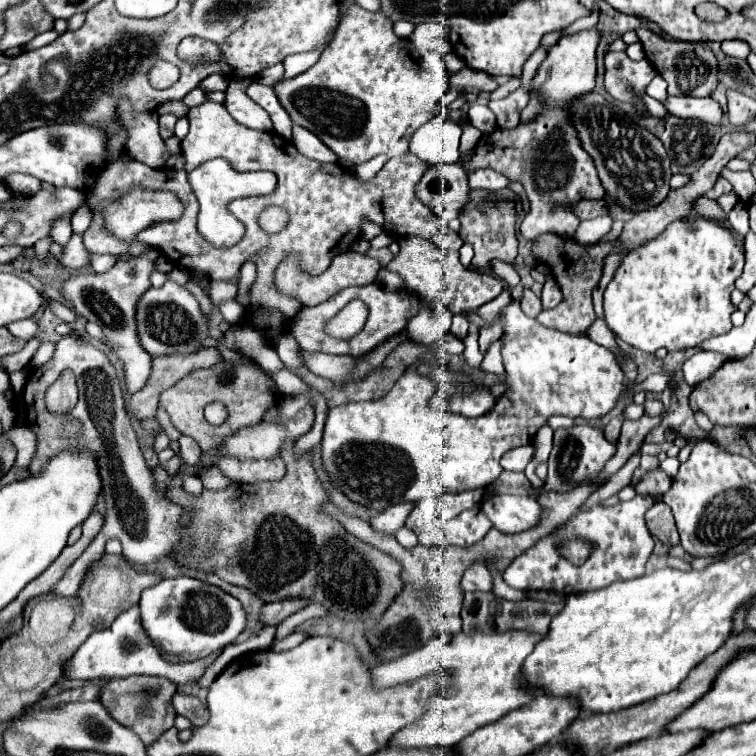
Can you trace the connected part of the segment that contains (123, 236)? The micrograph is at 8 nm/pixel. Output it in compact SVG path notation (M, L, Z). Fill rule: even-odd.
M118 200L110 206L104 206L102 208L102 214L104 214L104 222L106 222L106 228L120 240L126 240L126 242L132 242L134 236L148 228L150 224L154 222L162 222L162 220L178 220L178 216L182 214L182 202L180 200Z

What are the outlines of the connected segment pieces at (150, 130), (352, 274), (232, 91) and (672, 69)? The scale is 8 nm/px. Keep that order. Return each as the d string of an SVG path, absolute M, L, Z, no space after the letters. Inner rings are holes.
M120 100L118 116L122 118L128 140L124 144L124 154L132 156L138 162L144 162L152 168L160 168L166 164L166 146L158 134L158 114L156 112L142 112L134 114L130 110L128 100Z
M350 250L350 252L344 252L344 254L336 256L332 260L332 264L320 276L308 276L308 274L304 274L300 270L298 258L296 256L288 256L276 268L276 286L278 286L280 292L290 294L290 296L296 296L302 302L302 306L316 306L320 302L326 302L330 296L334 296L336 292L340 292L340 290L344 290L348 286L364 286L364 284L368 284L366 282L368 278L372 278L372 282L374 282L378 270L380 270L380 264L374 258Z
M232 80L226 90L224 106L240 124L256 128L256 130L272 130L270 116L244 94L250 82L252 80Z
M644 26L636 28L636 34L644 48L646 58L656 68L656 72L666 80L668 94L672 94L672 96L686 94L686 96L696 96L696 98L712 96L712 92L718 86L718 60L716 60L716 54L712 52L712 48L708 46L708 42L704 42L704 40L694 40L694 42L670 40L670 38L658 36L654 30L644 28Z

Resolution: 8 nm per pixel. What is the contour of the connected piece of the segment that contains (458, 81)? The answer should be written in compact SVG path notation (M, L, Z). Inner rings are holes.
M464 68L464 72L456 72L450 76L450 84L458 86L458 88L478 88L485 92L493 92L498 88L495 78L486 72L480 70L472 70L472 68Z

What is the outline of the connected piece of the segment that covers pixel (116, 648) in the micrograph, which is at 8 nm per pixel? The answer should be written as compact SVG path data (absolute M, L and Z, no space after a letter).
M138 604L128 608L126 612L122 612L110 628L106 630L98 630L94 634L88 636L88 640L74 652L74 656L70 658L68 662L68 676L72 680L94 680L94 678L126 678L126 676L134 676L134 674L152 674L152 676L164 676L168 680L172 680L174 684L188 684L188 682L198 682L202 676L204 676L204 670L222 654L222 648L220 652L212 654L212 656L206 656L204 660L194 660L194 662L184 662L184 664L172 664L168 660L164 660L160 656L160 650L152 644L152 640L148 640L148 634L144 632L144 626L140 624L140 608Z

